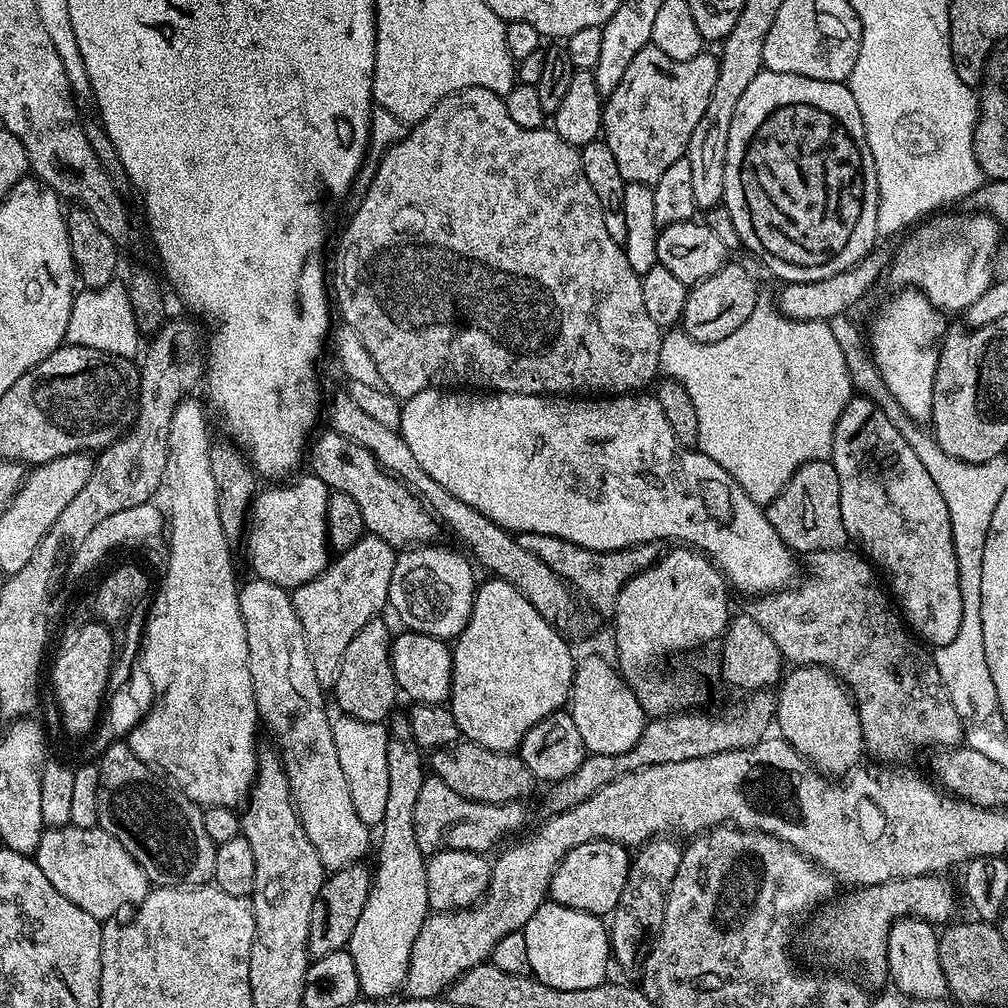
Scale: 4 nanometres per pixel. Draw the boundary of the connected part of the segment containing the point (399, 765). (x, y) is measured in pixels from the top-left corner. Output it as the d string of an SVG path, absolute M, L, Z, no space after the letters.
M407 715L398 716L391 721L388 738L386 770L390 774L390 790L386 794L386 810L378 821L380 853L376 856L376 868L374 867L372 888L368 891L366 906L362 906L358 926L354 926L354 934L350 934L346 949L350 958L354 958L354 970L358 970L361 993L369 1000L379 1001L395 997L403 989L414 938L418 938L418 930L422 930L422 922L430 914L426 894L426 854L418 846L418 838L414 838L414 805L418 803L418 794L426 775L426 756L416 747Z

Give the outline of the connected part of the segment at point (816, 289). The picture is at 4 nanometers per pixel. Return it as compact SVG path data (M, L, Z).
M873 250L859 260L853 268L842 270L842 274L834 274L830 278L822 278L822 282L798 282L797 284L784 284L781 292L776 296L776 304L784 316L792 320L824 320L831 322L838 314L851 313L852 307L859 302L867 292L868 287L879 276L885 275L890 264L889 253Z

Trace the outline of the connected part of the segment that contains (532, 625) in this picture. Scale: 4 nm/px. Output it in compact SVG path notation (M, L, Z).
M488 578L488 581L481 583L476 589L476 597L474 598L474 606L470 618L466 622L466 626L462 630L462 634L456 637L451 645L452 650L452 694L450 697L450 707L454 714L454 722L458 722L458 730L461 737L465 741L481 744L495 752L512 752L519 749L522 738L533 728L538 722L542 722L542 718L546 718L552 712L561 711L569 703L572 694L572 680L574 655L568 649L568 644L563 635L557 632L552 625L546 622L546 618L542 618L542 614L538 614L538 610L534 610L531 602L521 594L520 591L512 584L507 584L499 578Z

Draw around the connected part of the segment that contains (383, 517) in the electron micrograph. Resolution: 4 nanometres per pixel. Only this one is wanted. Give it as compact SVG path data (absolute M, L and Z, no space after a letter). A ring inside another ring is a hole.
M331 430L318 436L311 441L306 452L307 467L312 467L309 468L311 475L322 478L332 492L350 494L350 498L358 502L362 522L371 535L382 538L397 550L426 544L439 537L436 535L442 532L441 525L424 507L420 497L407 484L388 475L366 446L358 446L358 442Z

